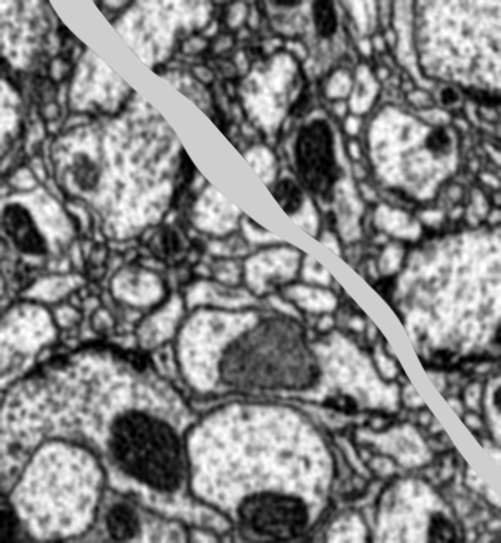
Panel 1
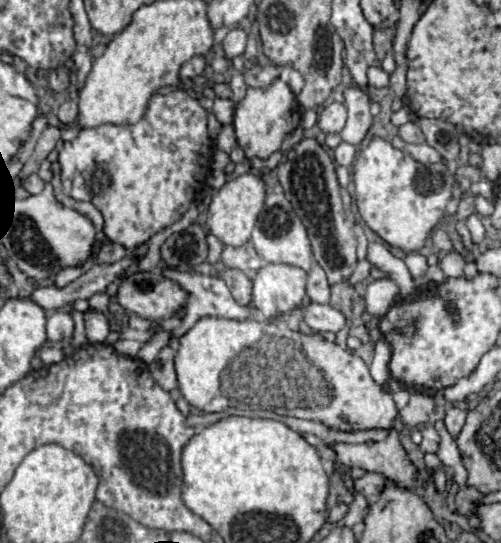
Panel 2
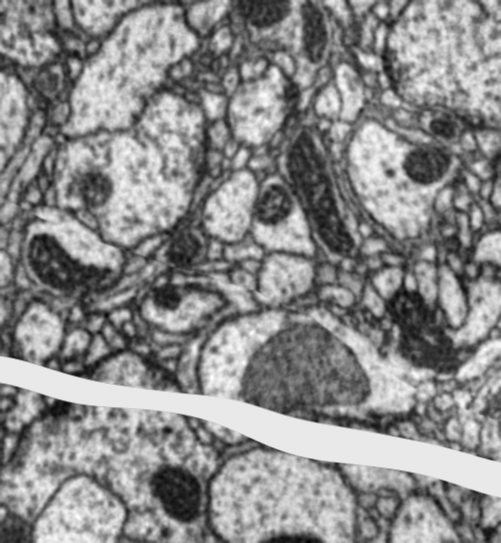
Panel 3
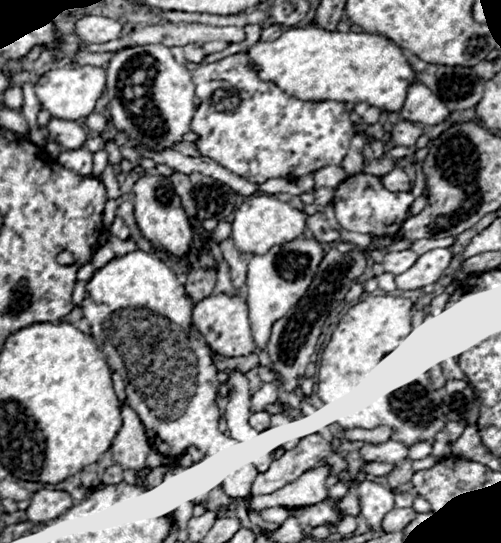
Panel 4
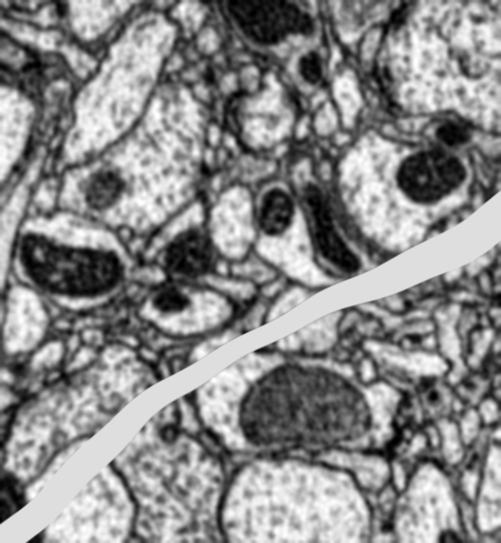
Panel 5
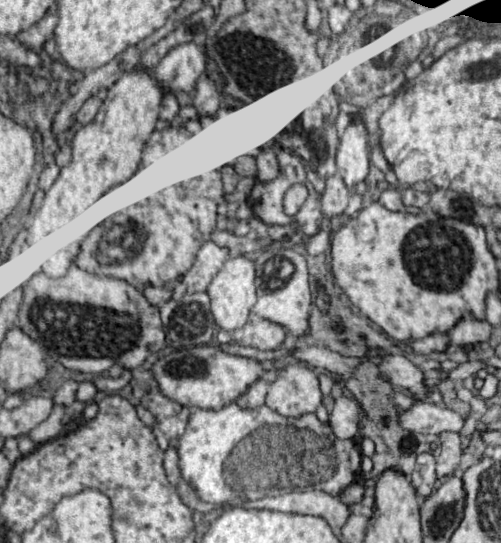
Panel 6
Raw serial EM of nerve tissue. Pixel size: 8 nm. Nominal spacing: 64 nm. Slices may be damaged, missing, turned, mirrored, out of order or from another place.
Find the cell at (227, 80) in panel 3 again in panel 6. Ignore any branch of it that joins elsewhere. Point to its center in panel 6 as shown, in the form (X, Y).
(246, 167)

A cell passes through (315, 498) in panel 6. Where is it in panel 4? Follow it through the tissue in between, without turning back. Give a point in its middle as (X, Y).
(130, 445)

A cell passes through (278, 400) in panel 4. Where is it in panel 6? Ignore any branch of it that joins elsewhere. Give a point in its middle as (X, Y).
(281, 279)

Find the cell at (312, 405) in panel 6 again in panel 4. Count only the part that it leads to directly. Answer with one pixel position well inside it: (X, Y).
(222, 323)

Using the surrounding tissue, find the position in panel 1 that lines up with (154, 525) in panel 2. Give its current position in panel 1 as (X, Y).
(165, 515)

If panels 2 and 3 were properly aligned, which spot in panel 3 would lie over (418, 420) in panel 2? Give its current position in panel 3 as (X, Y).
(443, 415)

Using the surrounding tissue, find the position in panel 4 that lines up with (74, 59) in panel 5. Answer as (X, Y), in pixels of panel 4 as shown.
(328, 8)

